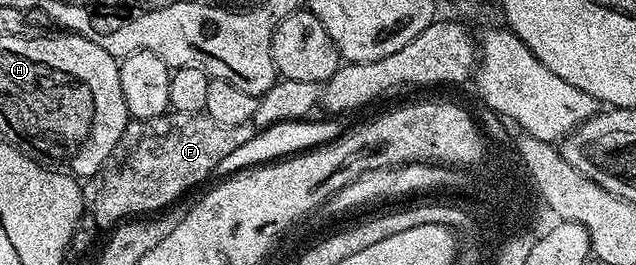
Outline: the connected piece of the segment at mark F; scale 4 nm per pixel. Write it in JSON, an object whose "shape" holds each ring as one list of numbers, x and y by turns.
{"shape":[[166,112,154,118,130,121,119,144,115,144,111,156,107,156,105,163,84,183,83,193,88,217,93,217,97,226,112,228,130,218,155,214,174,205,192,186,199,185,205,177,208,179,213,169,218,166,219,160,224,160,226,156,231,156,231,152,235,152,235,148,247,144,247,140,251,140,254,133,252,125,224,126,211,120,204,112]]}

